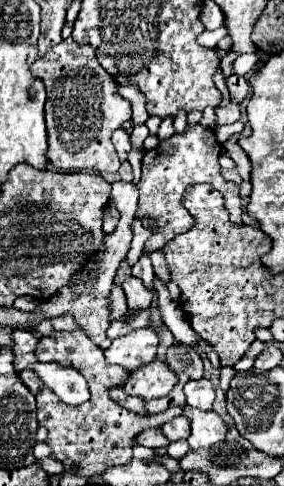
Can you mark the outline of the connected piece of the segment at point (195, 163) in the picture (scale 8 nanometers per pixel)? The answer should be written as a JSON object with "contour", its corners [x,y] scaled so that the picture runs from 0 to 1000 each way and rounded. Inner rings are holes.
{"contour":[[[708,255],[665,259],[644,272],[609,276],[602,284],[560,292],[553,305],[511,313],[504,337],[496,337],[504,362],[496,362],[489,379],[482,379],[482,387],[496,395],[496,407],[489,407],[489,424],[482,424],[475,449],[489,449],[489,453],[532,449],[539,453],[539,469],[553,469],[553,477],[532,490],[518,490],[504,523],[532,523],[546,514],[567,514],[609,486],[680,469],[687,453],[644,428],[637,407],[644,407],[651,387],[673,383],[673,379],[694,379],[694,374],[729,374],[750,387],[764,387],[785,399],[785,407],[792,407],[792,428],[813,440],[813,457],[820,461],[849,461],[856,432],[849,432],[842,383],[820,379],[820,374],[799,374],[778,362],[778,354],[771,354],[778,342],[764,333],[771,317],[778,317],[771,288],[757,284],[743,263],[715,263]]]}

